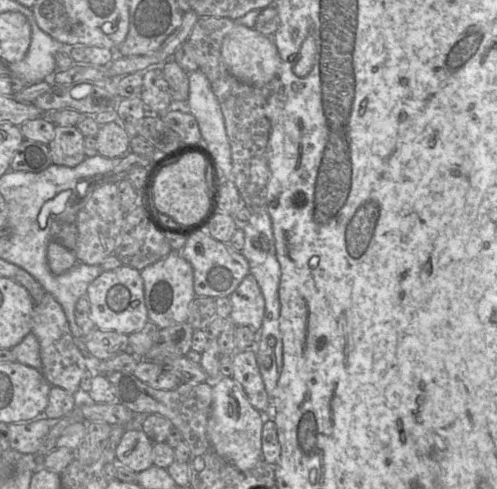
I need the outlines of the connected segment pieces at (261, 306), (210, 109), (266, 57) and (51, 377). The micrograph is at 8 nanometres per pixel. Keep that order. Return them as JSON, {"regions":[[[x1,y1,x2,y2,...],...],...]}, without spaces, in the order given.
{"regions":[[[248,273,229,298,232,303,230,321,259,331,265,313,265,300,255,277]],[[199,69,189,74,189,94,183,106,198,122,201,145,225,177,232,180,231,147,220,104,206,75]],[[236,22,223,39,221,54,229,72,244,83,263,86,279,76,280,56,272,36,261,34,255,28]],[[48,292,45,293,45,295,43,296,43,298,34,304,34,309,33,309,33,317,32,317,32,333,36,336,38,342,39,342,39,346,40,346,40,357,41,357,41,361,42,361,42,369,41,369,41,373,44,376,44,378,46,379,46,381,52,386,52,387,59,387,64,389,65,391,67,391,68,393,72,394,72,395,77,395,79,394,79,390,80,390,80,380,82,378,83,373,86,371,86,369,92,365,92,363,94,361,102,361,102,360,93,360,90,356,90,359,86,359,83,354,81,353,81,351,79,350,79,348,77,347,77,345,74,342,74,336,71,333,70,327,69,327,69,323,67,320,67,317,63,311,62,306,59,304,59,302]]]}

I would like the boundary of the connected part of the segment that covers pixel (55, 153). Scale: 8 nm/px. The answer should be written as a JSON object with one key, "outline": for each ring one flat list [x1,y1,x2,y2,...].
{"outline":[[56,126,54,139,48,144,53,164,75,167,84,161,84,139,76,126]]}

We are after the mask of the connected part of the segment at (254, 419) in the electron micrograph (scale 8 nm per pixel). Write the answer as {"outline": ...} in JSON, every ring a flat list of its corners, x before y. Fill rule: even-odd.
{"outline":[[219,377,212,383,211,414,207,438,213,450,240,471,253,469,262,459,262,427,265,414,248,401,242,387,232,377]]}

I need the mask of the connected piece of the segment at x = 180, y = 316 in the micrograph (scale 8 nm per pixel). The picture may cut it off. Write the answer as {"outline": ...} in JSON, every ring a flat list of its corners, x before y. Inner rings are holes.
{"outline":[[173,250,163,259,141,270,140,274,144,281,148,319,159,329,187,322,191,303,196,297,194,271,192,265,180,255,180,251]]}

